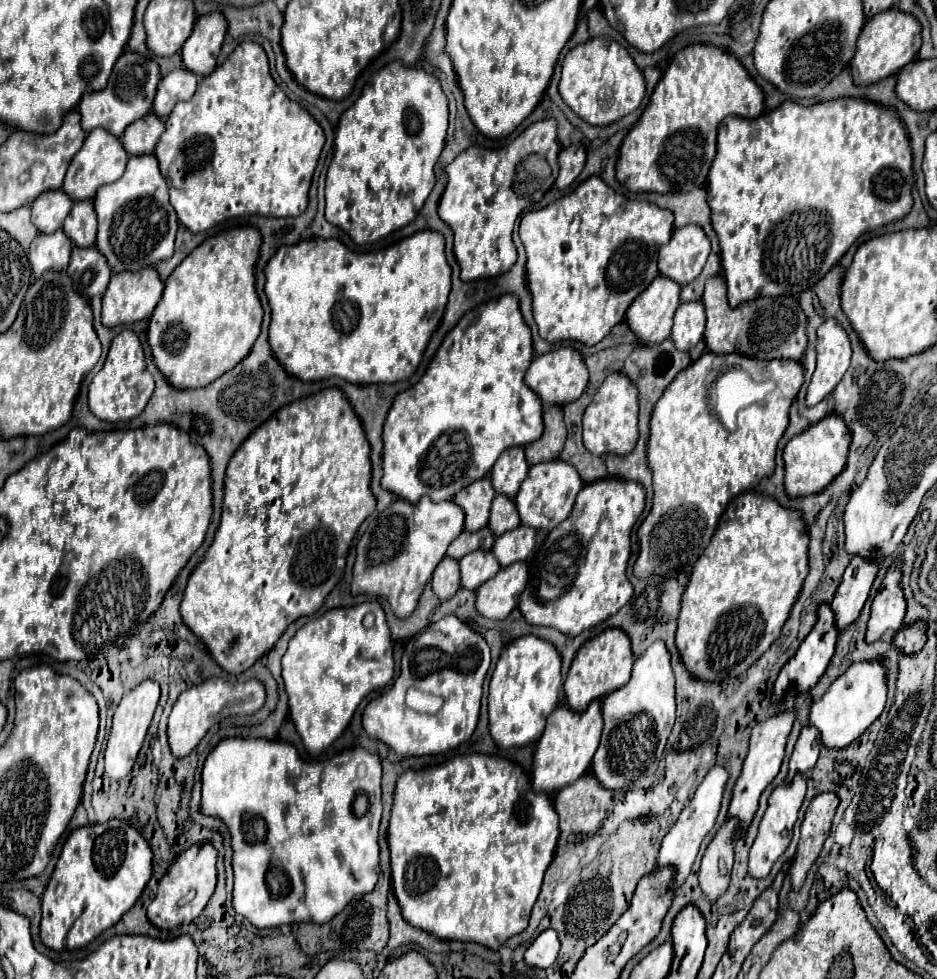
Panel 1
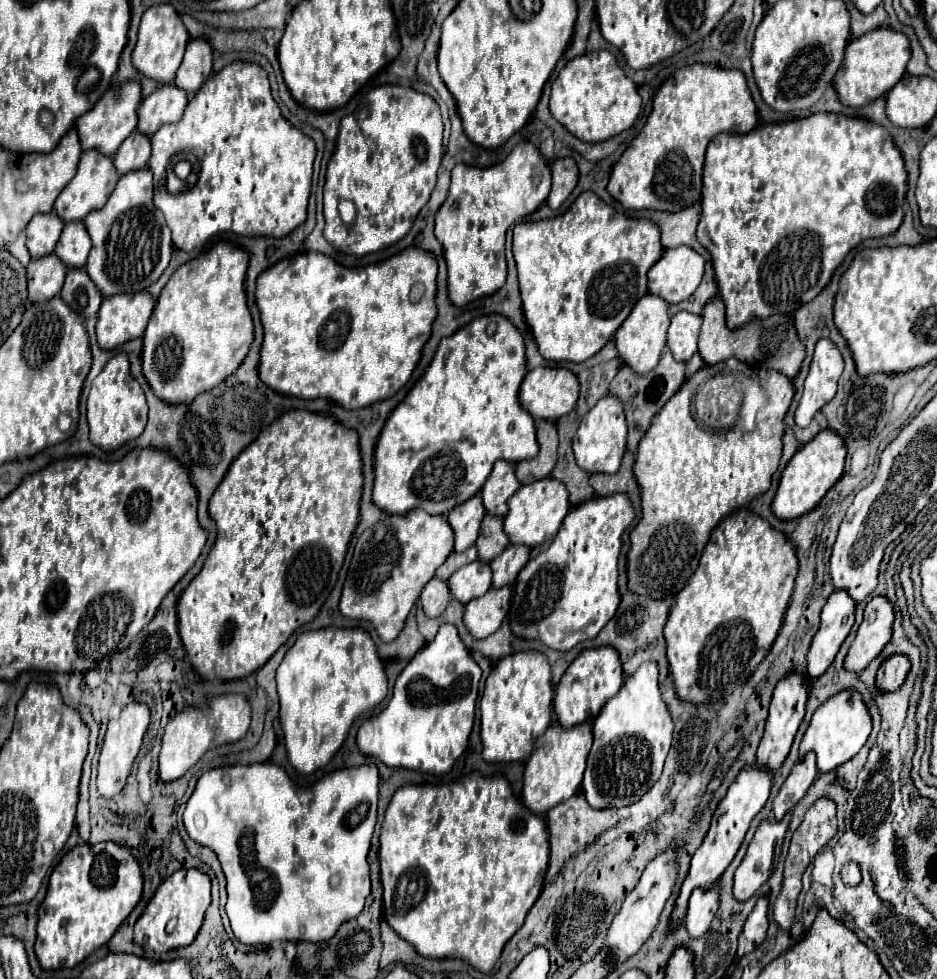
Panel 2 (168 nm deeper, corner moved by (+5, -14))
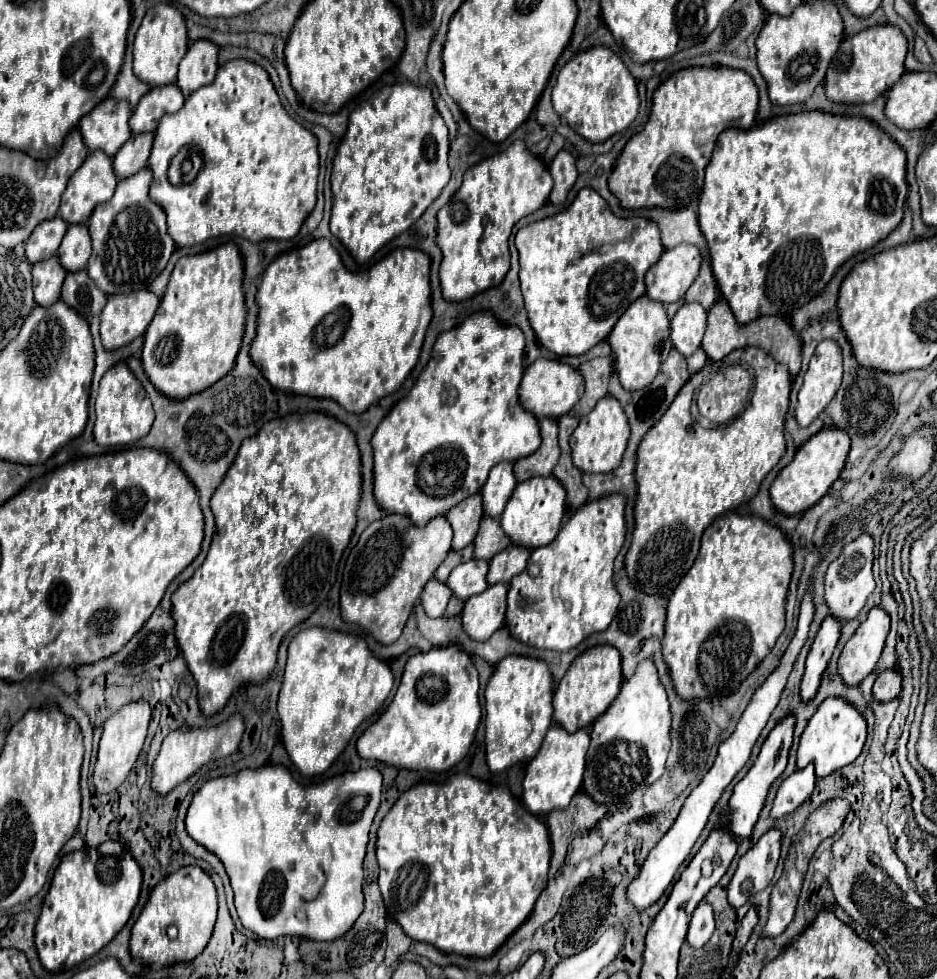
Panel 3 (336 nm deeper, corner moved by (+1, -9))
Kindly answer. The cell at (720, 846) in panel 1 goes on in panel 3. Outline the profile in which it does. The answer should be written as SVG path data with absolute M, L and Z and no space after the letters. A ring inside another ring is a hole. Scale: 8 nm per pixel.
M700 903L698 909L692 915L686 941L694 949L700 949L700 947L704 947L708 943L708 939L712 937L712 931L714 931L714 911L710 909L710 905Z

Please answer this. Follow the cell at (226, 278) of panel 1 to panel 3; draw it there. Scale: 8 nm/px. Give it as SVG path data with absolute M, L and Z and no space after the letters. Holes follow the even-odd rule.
M234 243L220 245L206 253L186 255L176 263L166 293L160 301L160 307L146 329L142 349L144 373L162 395L170 399L186 399L194 393L200 393L202 389L208 389L210 385L214 385L214 381L222 379L234 367L246 321L242 273L244 263Z

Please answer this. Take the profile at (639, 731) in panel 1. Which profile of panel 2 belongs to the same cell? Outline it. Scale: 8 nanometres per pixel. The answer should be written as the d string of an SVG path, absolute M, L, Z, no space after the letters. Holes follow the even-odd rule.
M644 662L594 720L594 746L582 782L586 802L592 808L620 808L638 802L662 774L672 730L674 722L658 688L658 664Z

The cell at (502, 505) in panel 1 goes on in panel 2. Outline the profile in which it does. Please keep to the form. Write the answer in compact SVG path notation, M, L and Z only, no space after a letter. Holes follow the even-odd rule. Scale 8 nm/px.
M486 514L486 518L482 520L480 536L478 536L478 540L476 540L478 558L480 558L482 562L490 562L490 560L492 560L494 556L498 556L508 544L510 544L510 540L506 538L506 532L504 532L504 518Z

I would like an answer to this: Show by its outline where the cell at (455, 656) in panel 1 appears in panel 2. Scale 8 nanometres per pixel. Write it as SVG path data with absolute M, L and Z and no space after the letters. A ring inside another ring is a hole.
M442 624L436 638L428 642L400 672L388 706L358 728L358 748L376 756L386 766L418 772L444 774L466 750L472 724L478 682L482 670L462 644L456 626Z

